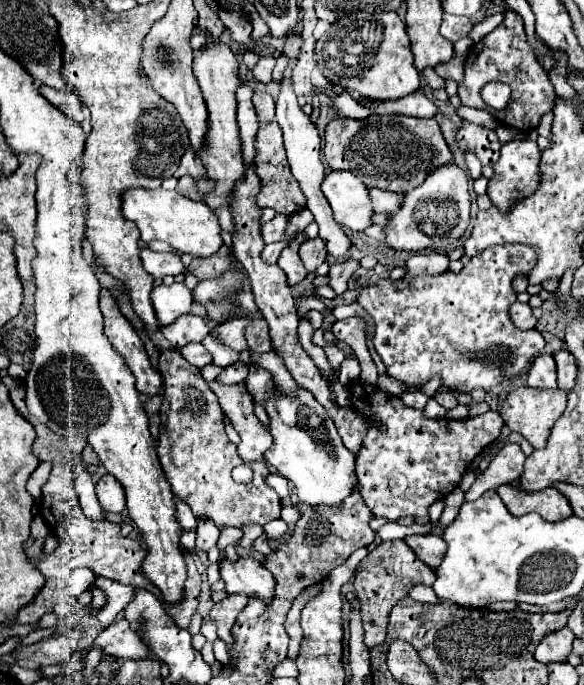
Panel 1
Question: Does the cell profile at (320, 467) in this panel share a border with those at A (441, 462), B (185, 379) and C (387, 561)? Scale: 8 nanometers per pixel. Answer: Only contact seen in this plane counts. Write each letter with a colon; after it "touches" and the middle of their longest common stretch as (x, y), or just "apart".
A: touches (355, 473)
B: touches (268, 466)
C: apart

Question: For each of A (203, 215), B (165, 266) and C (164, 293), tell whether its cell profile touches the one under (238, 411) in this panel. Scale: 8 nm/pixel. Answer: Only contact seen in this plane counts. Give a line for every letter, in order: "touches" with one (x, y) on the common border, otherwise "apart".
A: apart
B: apart
C: apart

